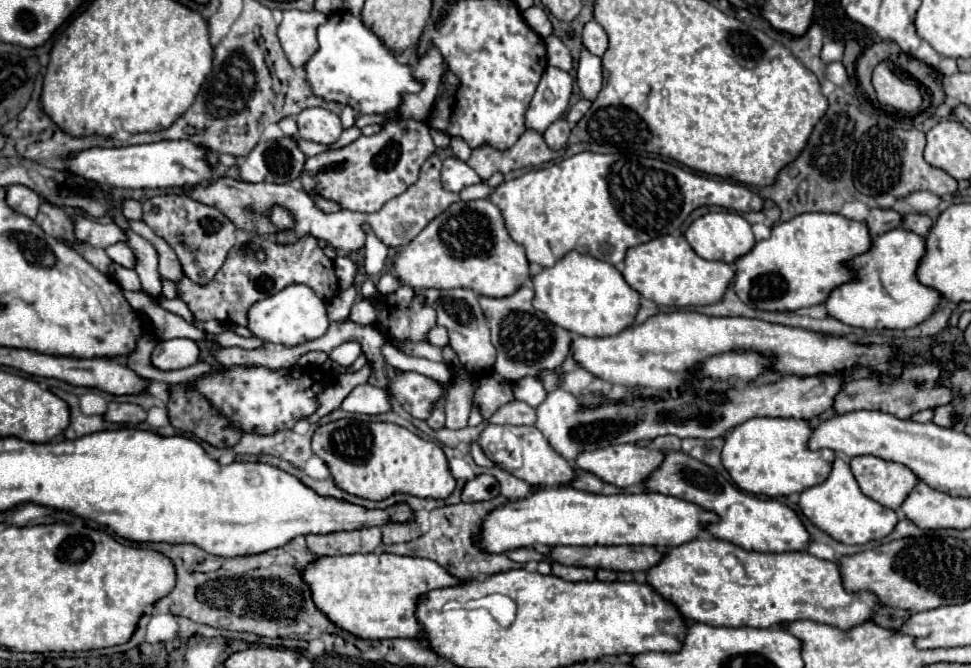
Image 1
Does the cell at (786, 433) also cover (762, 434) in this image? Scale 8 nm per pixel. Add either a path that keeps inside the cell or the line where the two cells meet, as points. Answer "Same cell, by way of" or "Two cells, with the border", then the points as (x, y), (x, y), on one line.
Same cell, by way of (774, 428)

